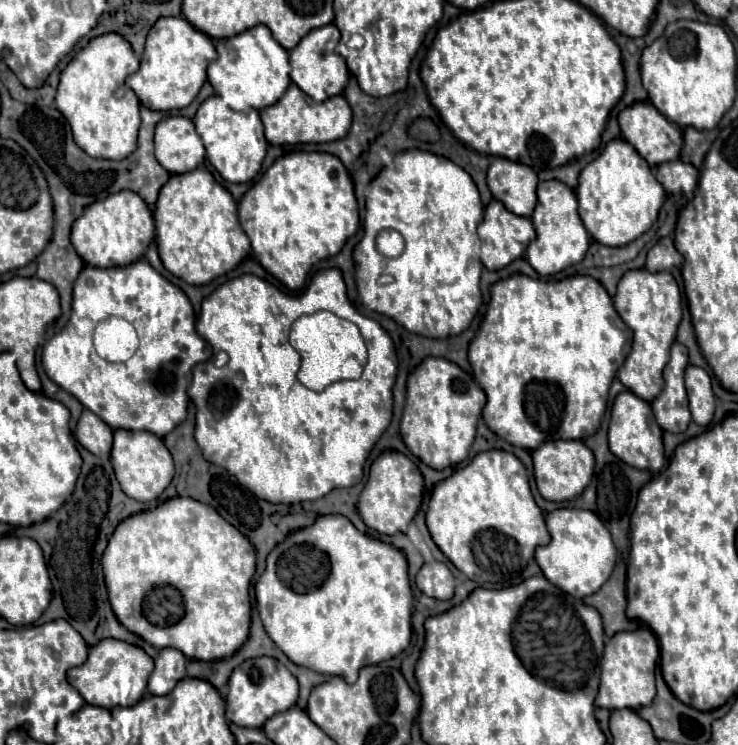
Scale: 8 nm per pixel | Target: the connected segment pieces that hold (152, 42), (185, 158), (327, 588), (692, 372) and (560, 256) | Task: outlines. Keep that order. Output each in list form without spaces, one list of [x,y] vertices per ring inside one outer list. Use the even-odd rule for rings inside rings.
[[[160,17],[146,37],[146,49],[140,59],[140,69],[128,75],[126,85],[138,95],[142,105],[156,111],[182,109],[192,103],[206,81],[206,67],[216,59],[214,41],[198,31],[184,17]]]
[[[170,115],[156,125],[156,159],[168,173],[186,173],[204,165],[206,153],[192,119]]]
[[[320,515],[314,525],[290,533],[266,561],[266,571],[254,585],[260,619],[278,649],[296,665],[318,673],[356,681],[360,667],[396,657],[410,643],[414,593],[404,551],[360,533],[344,515]]]
[[[696,365],[686,367],[686,393],[688,393],[688,407],[692,411],[692,419],[698,425],[710,425],[714,417],[716,397],[712,391],[710,375]]]
[[[558,179],[538,183],[538,203],[530,217],[534,223],[534,229],[536,229],[536,239],[528,245],[526,259],[540,275],[544,275],[544,277],[554,275],[554,273],[566,269],[568,265],[582,261],[582,257],[590,245],[590,237],[588,237],[588,231],[584,229],[584,223],[580,221],[580,215],[576,209],[578,209],[576,195],[566,183],[562,183]]]

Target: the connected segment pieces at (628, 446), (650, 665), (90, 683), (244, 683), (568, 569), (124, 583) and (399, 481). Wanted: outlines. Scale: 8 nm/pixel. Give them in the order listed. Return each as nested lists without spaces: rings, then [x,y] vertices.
[[[622,391],[614,399],[612,415],[610,415],[610,429],[608,429],[608,443],[612,453],[620,457],[624,463],[636,469],[650,469],[660,471],[666,465],[664,445],[662,445],[662,429],[658,427],[650,403],[634,395],[632,391]]]
[[[638,627],[634,631],[620,631],[608,639],[602,655],[600,691],[596,695],[596,705],[606,709],[640,709],[650,705],[656,695],[654,669],[660,655],[658,641],[648,627]]]
[[[104,639],[98,645],[90,647],[86,663],[68,669],[68,683],[90,705],[100,705],[106,709],[112,709],[116,705],[128,707],[144,697],[146,681],[152,669],[154,669],[152,657],[138,645],[130,645],[120,639]]]
[[[272,657],[248,659],[242,665],[238,665],[230,675],[226,695],[226,719],[240,727],[262,727],[264,721],[274,713],[294,707],[296,697],[298,681],[296,677],[292,677],[292,673],[288,673],[284,665],[280,665],[280,661]]]
[[[562,507],[546,515],[546,527],[550,543],[536,547],[536,563],[544,577],[576,599],[596,593],[608,581],[616,563],[616,547],[604,523],[592,511]]]
[[[172,497],[162,505],[124,519],[102,557],[108,599],[118,621],[150,645],[174,647],[188,659],[216,661],[234,655],[250,631],[250,579],[256,571],[254,545],[214,507],[192,497]]]
[[[384,451],[370,465],[368,481],[358,499],[358,513],[362,521],[378,533],[384,535],[404,533],[422,503],[422,487],[424,487],[422,473],[404,453]]]

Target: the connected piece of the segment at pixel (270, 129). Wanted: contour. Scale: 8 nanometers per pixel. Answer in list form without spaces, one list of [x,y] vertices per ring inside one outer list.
[[[290,85],[286,93],[270,107],[264,107],[260,111],[262,123],[264,123],[264,133],[268,143],[272,145],[282,145],[282,143],[324,143],[324,141],[334,141],[344,137],[348,133],[348,125],[352,123],[352,109],[348,101],[342,95],[328,97],[326,101],[314,101],[308,97],[298,85]]]

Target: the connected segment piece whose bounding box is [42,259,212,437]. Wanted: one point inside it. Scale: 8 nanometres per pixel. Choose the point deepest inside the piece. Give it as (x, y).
(124, 395)

